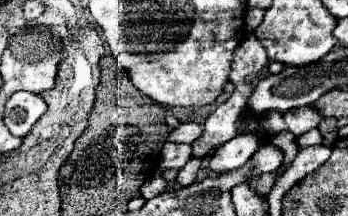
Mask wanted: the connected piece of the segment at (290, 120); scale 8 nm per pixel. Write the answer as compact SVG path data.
M311 106L291 110L291 112L287 112L283 118L285 118L287 130L291 130L295 136L301 136L303 132L315 128L315 126L319 124L319 120L321 120L319 112L317 112L315 108L311 108Z

